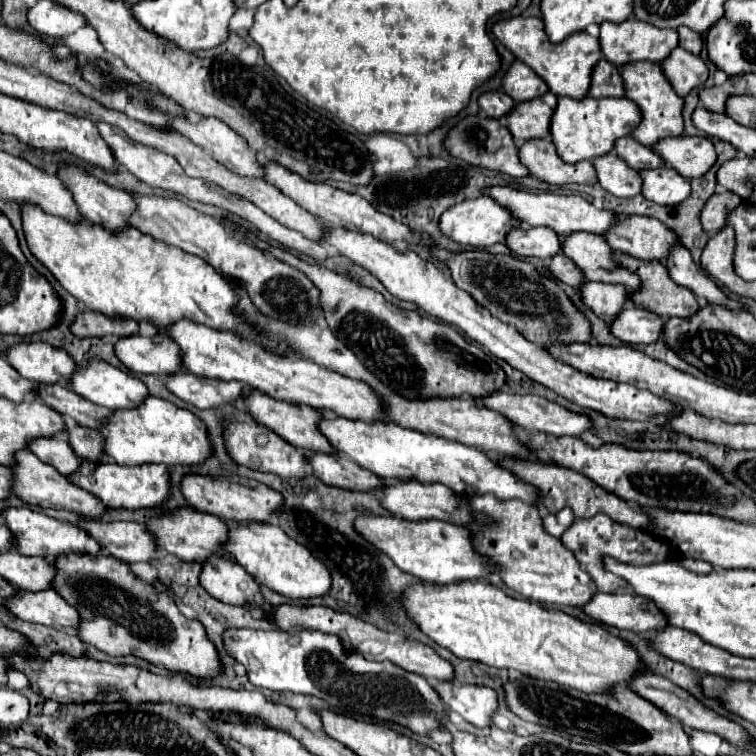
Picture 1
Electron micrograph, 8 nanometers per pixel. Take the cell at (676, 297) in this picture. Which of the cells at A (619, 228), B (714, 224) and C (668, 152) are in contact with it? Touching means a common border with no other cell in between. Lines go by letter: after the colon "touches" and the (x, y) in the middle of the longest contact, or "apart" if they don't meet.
A: touches (640, 259)
B: apart
C: apart

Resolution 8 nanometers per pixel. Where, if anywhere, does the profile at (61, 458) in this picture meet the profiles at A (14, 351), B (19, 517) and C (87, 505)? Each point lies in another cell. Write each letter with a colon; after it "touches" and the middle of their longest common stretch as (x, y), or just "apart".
A: apart
B: apart
C: touches (47, 463)

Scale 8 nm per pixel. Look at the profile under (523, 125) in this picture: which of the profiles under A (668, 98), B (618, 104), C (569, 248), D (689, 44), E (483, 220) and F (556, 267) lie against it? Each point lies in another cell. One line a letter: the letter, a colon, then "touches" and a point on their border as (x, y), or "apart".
A: apart
B: touches (551, 118)
C: apart
D: apart
E: apart
F: apart

